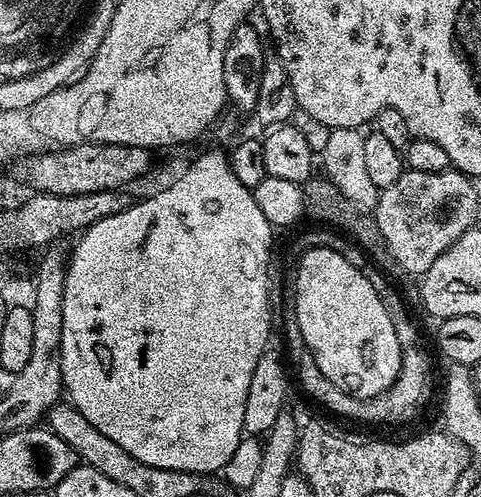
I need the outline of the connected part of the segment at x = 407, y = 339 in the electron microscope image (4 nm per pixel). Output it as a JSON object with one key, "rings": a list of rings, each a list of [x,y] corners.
{"rings":[[[340,233],[329,235],[332,236],[326,239],[326,246],[342,253],[346,261],[354,263],[357,269],[363,271],[366,281],[374,285],[374,293],[378,293],[382,305],[386,305],[386,313],[390,313],[394,321],[400,342],[400,372],[390,389],[386,389],[380,395],[375,395],[372,399],[359,399],[338,389],[330,381],[326,381],[326,373],[318,369],[312,354],[304,349],[296,359],[297,365],[300,366],[300,387],[314,402],[321,403],[326,410],[333,411],[334,414],[341,415],[344,419],[353,419],[356,423],[408,423],[411,419],[418,418],[423,413],[424,406],[432,399],[432,359],[428,356],[427,349],[420,344],[420,335],[416,332],[407,309],[404,308],[403,297],[396,292],[395,285],[380,272],[383,270],[351,239]]]}

